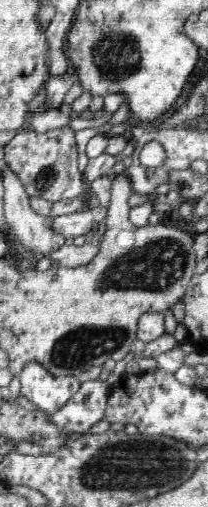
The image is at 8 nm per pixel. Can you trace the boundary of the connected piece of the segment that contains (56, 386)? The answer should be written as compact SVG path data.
M37 361L26 363L18 377L20 395L27 397L47 414L61 409L74 394L68 376L55 377Z

